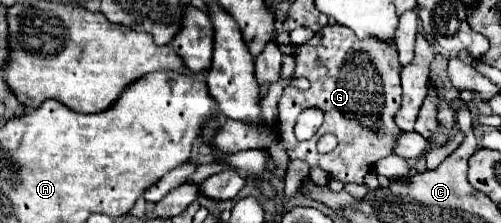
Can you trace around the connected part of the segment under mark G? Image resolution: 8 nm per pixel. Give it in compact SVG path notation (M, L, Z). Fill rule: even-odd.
M328 24L326 28L322 28L320 32L314 34L312 40L308 40L306 44L300 46L292 46L292 58L296 62L296 70L292 80L296 78L308 78L310 88L308 90L300 90L296 86L284 86L284 92L280 96L278 102L278 120L276 120L276 128L278 128L278 136L290 156L290 160L304 160L310 168L322 168L330 178L340 180L340 182L356 182L356 184L364 184L364 176L374 168L374 164L390 154L394 154L394 142L398 140L398 136L402 134L402 130L394 124L394 116L398 112L398 108L402 106L402 88L400 88L400 62L398 62L398 50L394 44L382 44L382 40L358 40L358 36L354 36L354 32L350 32L350 28L342 26L342 24ZM314 58L320 60L322 66L314 66ZM316 106L324 112L324 124L318 128L318 132L308 140L308 142L298 142L294 136L294 124L298 114L304 108ZM332 132L338 138L338 146L334 152L330 154L320 154L316 150L316 140L326 134Z

